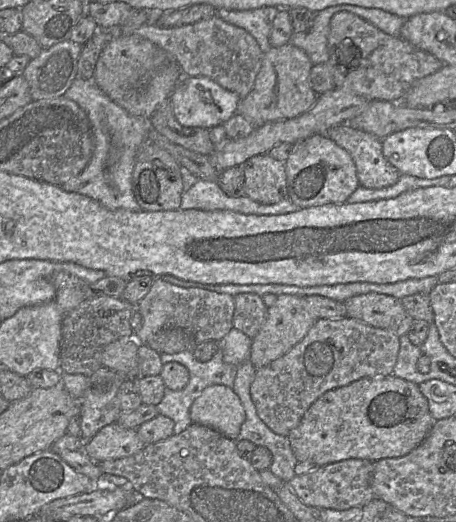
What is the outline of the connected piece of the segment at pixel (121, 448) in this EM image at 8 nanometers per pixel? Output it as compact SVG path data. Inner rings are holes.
M115 422L103 427L86 441L83 451L98 463L132 456L144 446L136 429L124 428Z

